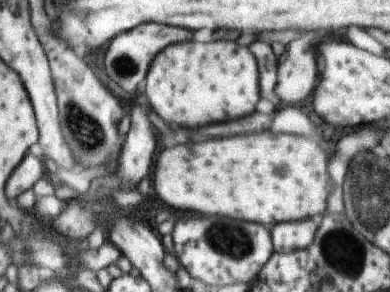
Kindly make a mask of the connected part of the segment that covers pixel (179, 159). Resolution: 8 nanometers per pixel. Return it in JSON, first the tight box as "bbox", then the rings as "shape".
{"bbox":[150,132,327,224],"shape":[[[257,132],[233,138],[217,138],[205,142],[189,142],[177,146],[162,146],[153,160],[150,178],[157,198],[179,212],[195,212],[209,216],[223,216],[259,224],[273,224],[283,220],[318,219],[325,213],[325,180],[327,156],[325,152],[299,136]]]}

